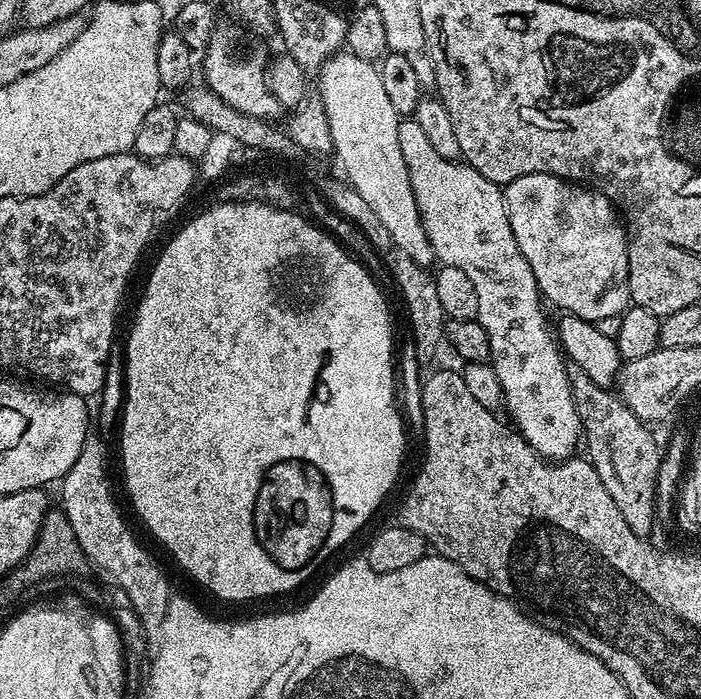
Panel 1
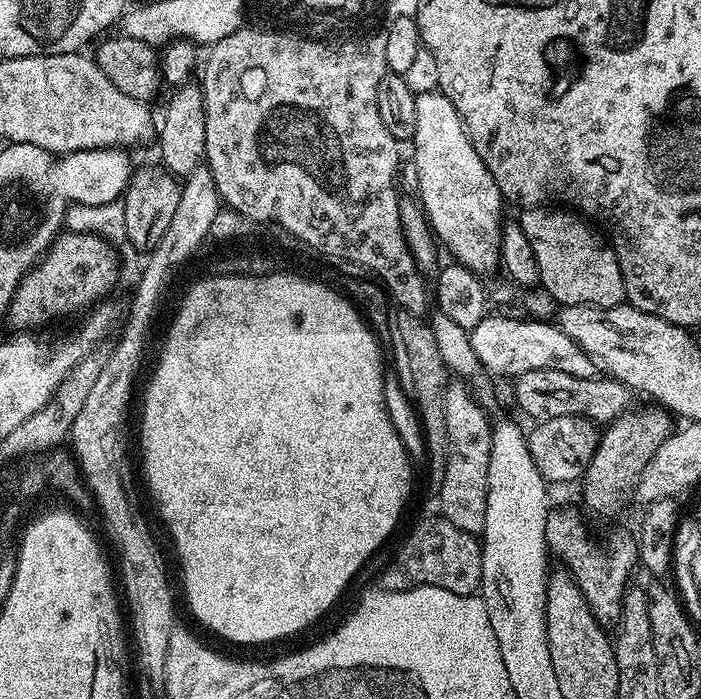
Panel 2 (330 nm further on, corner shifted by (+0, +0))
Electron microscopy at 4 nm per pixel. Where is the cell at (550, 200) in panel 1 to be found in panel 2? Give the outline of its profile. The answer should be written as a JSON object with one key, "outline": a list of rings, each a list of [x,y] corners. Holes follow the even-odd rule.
{"outline":[[[560,206],[526,208],[519,214],[518,222],[526,230],[526,238],[530,238],[534,258],[538,258],[540,284],[554,296],[557,305],[593,304],[596,308],[609,308],[625,303],[618,258],[603,239],[600,241],[592,233],[593,225],[587,219]]]}

